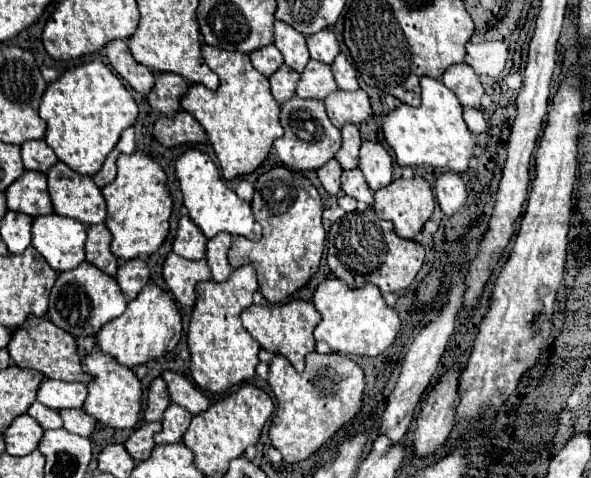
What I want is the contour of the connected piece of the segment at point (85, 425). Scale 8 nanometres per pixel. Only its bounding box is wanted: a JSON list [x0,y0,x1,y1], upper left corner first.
[59,409,95,437]

